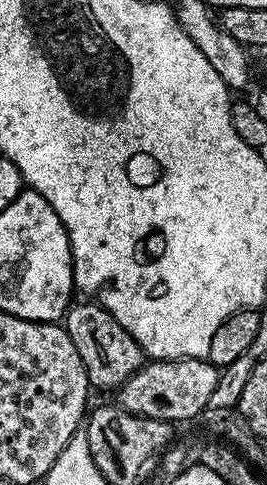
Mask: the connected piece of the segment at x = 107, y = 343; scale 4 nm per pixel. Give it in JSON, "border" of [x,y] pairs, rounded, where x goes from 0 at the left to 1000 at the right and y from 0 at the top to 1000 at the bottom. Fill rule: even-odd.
{"border":[[[311,619],[326,623],[270,621],[251,633],[243,649],[243,678],[258,701],[273,701],[273,718],[288,718],[288,734],[303,734],[303,751],[318,751],[326,786],[345,798],[371,804],[442,806],[446,798],[464,796],[532,755],[543,753],[539,715],[498,701],[468,676],[427,652],[375,631],[352,619]]]}

